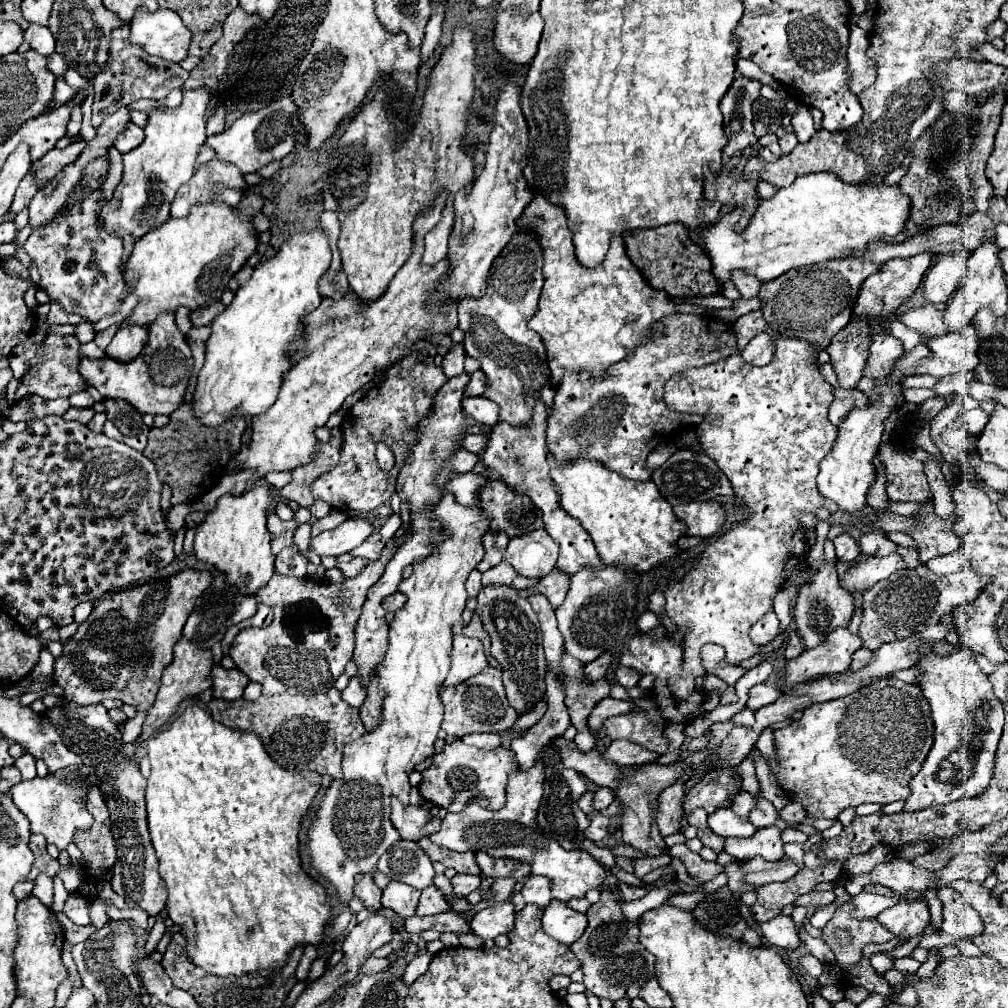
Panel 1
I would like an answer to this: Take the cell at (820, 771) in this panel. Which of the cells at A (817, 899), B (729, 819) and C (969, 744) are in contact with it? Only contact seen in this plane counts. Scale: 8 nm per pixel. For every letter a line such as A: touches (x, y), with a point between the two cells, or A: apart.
A: apart
B: apart
C: touches (932, 738)

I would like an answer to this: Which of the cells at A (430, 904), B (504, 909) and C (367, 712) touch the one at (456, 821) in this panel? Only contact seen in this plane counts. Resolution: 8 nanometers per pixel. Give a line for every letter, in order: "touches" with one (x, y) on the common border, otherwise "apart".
A: apart
B: apart
C: apart

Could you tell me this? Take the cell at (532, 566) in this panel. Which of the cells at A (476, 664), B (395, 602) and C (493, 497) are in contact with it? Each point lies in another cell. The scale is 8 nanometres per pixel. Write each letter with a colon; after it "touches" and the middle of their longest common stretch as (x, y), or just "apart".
A: apart
B: apart
C: touches (527, 533)

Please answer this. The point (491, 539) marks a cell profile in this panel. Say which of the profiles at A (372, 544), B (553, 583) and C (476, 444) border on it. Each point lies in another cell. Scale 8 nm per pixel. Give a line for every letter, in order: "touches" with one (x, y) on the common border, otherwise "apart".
A: apart
B: apart
C: apart

